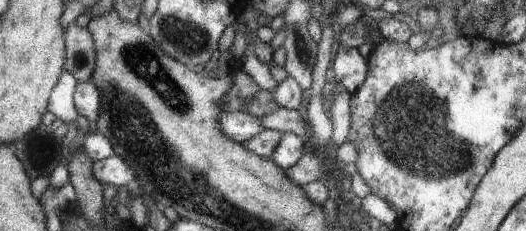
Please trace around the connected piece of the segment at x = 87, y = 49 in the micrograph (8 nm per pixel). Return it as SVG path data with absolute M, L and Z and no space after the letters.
M70 23L63 32L65 44L64 70L68 71L78 83L90 79L95 67L95 46L90 33Z

